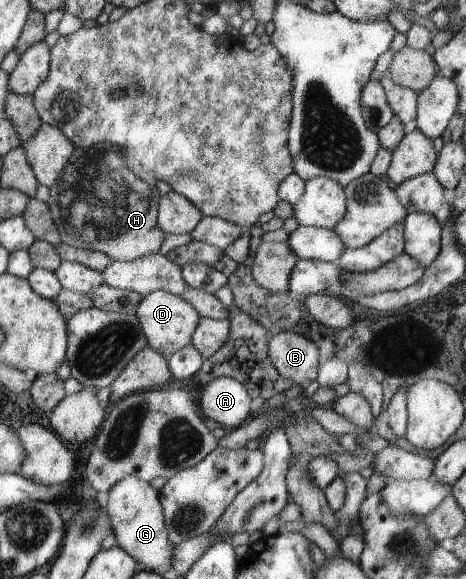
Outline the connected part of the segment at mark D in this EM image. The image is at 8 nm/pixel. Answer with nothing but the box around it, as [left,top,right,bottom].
[135,290,201,360]

